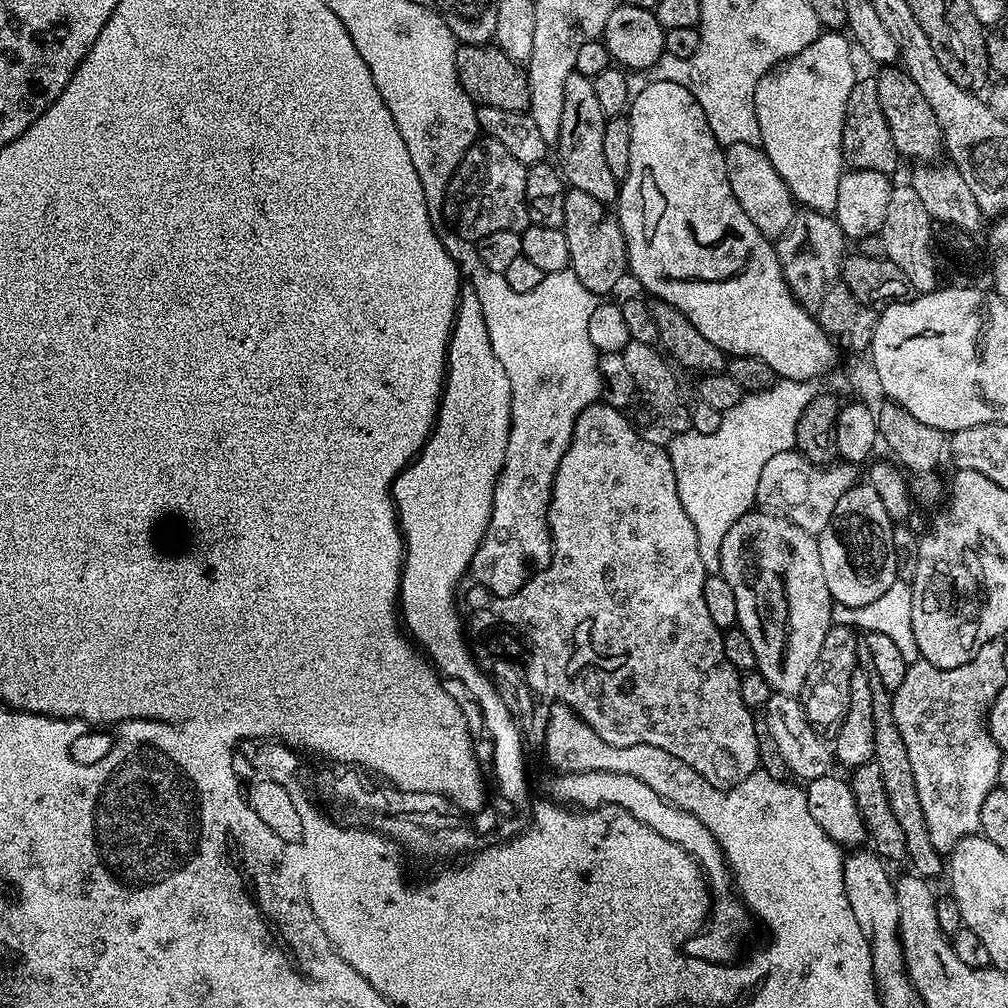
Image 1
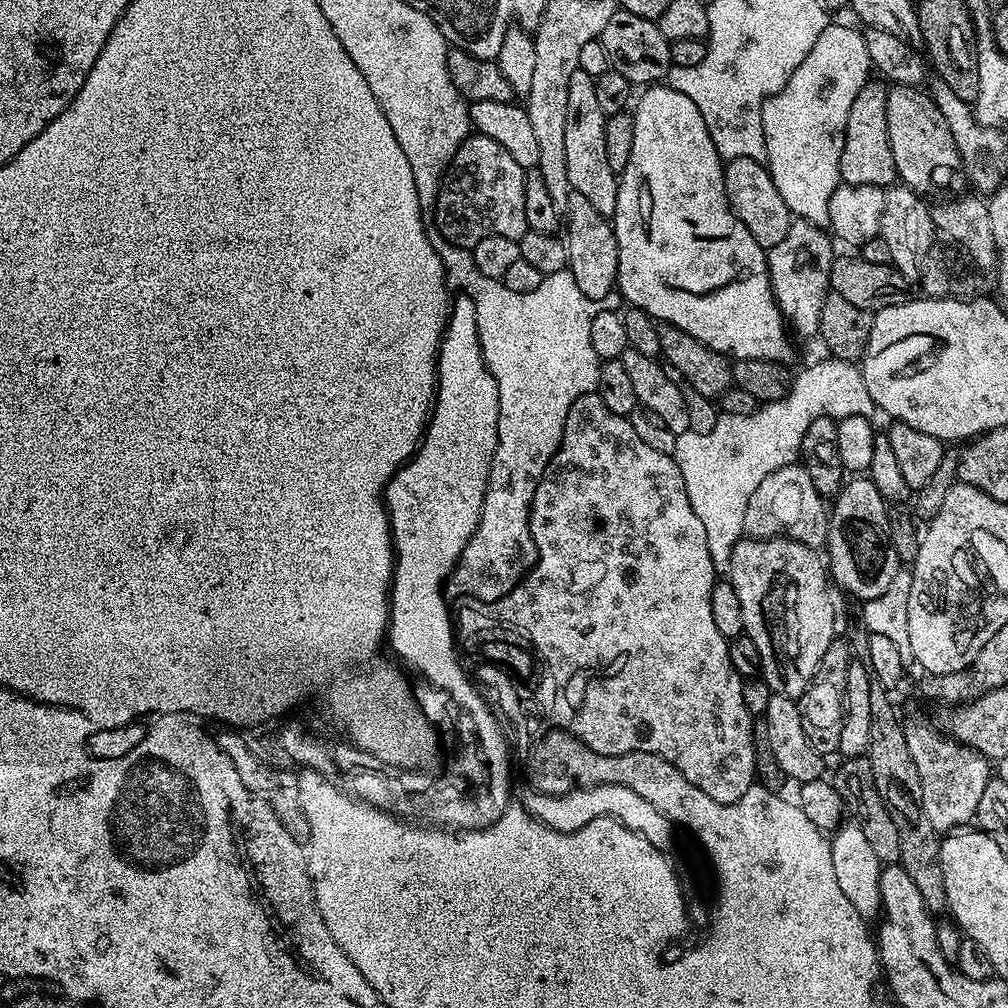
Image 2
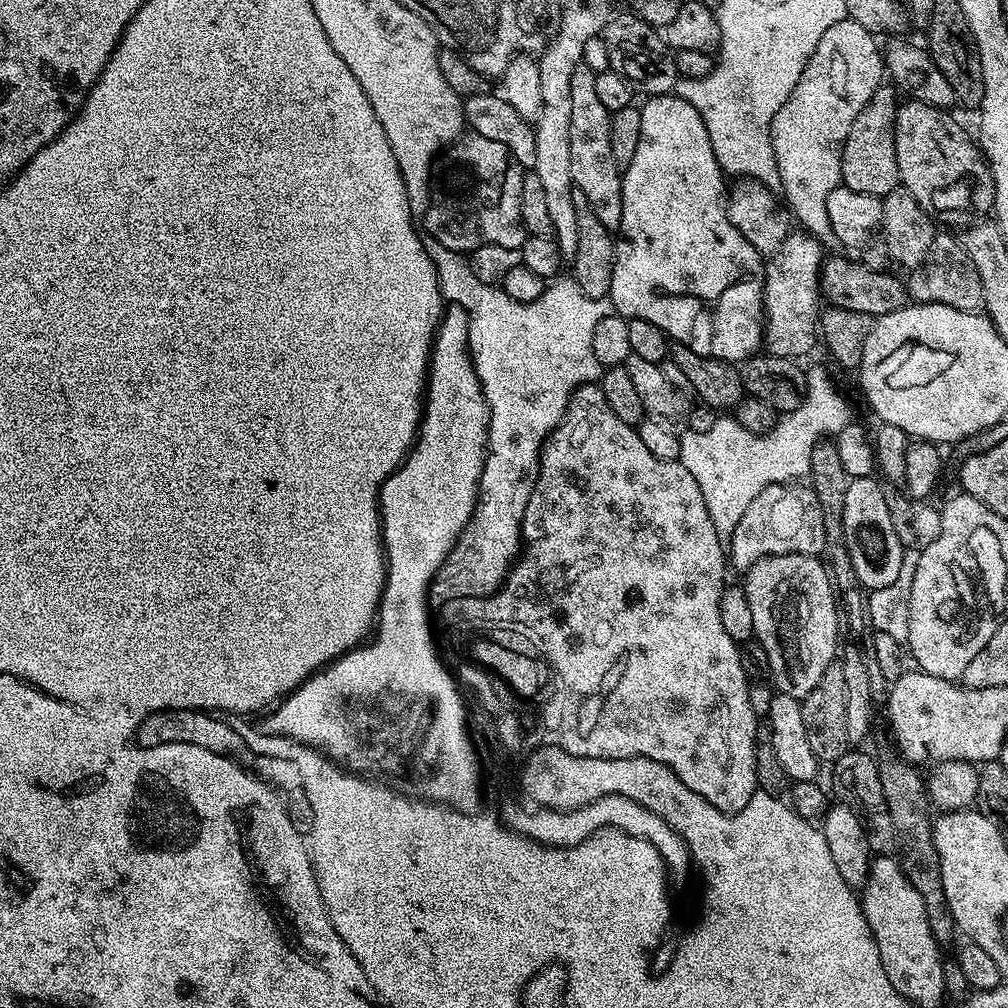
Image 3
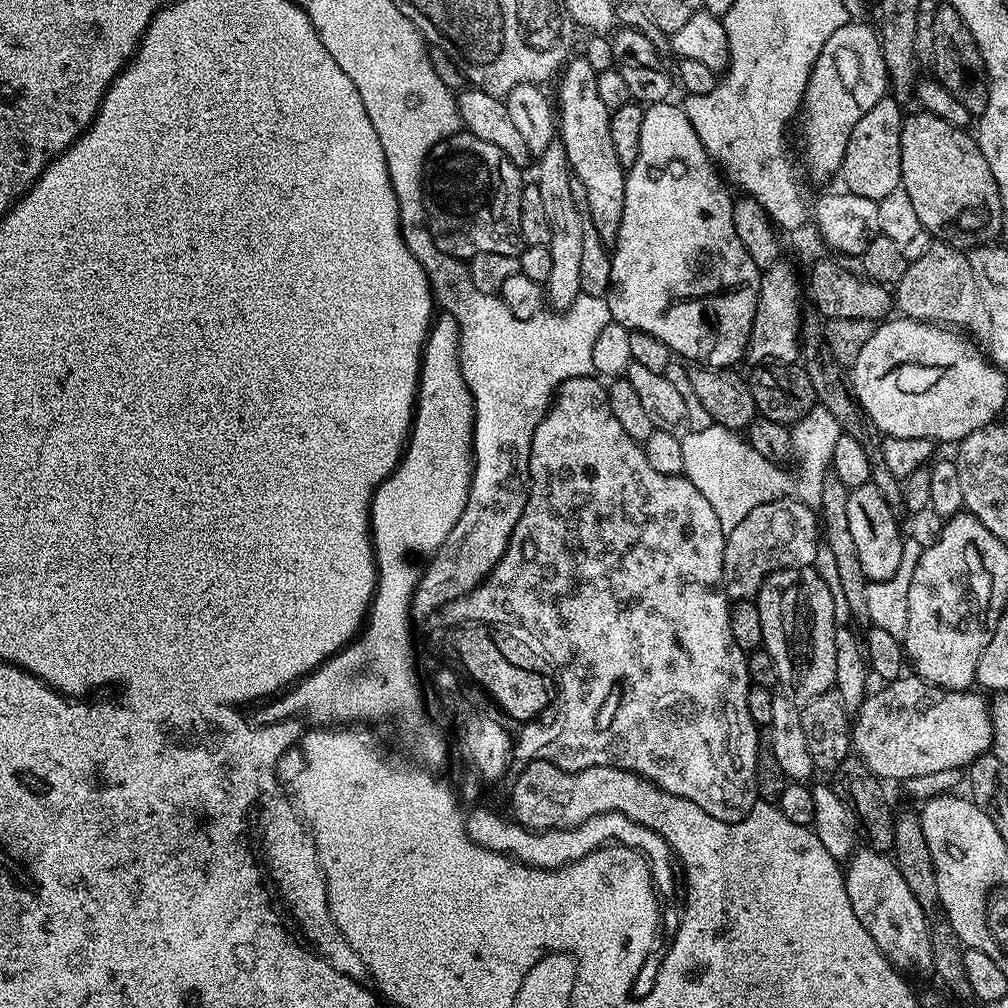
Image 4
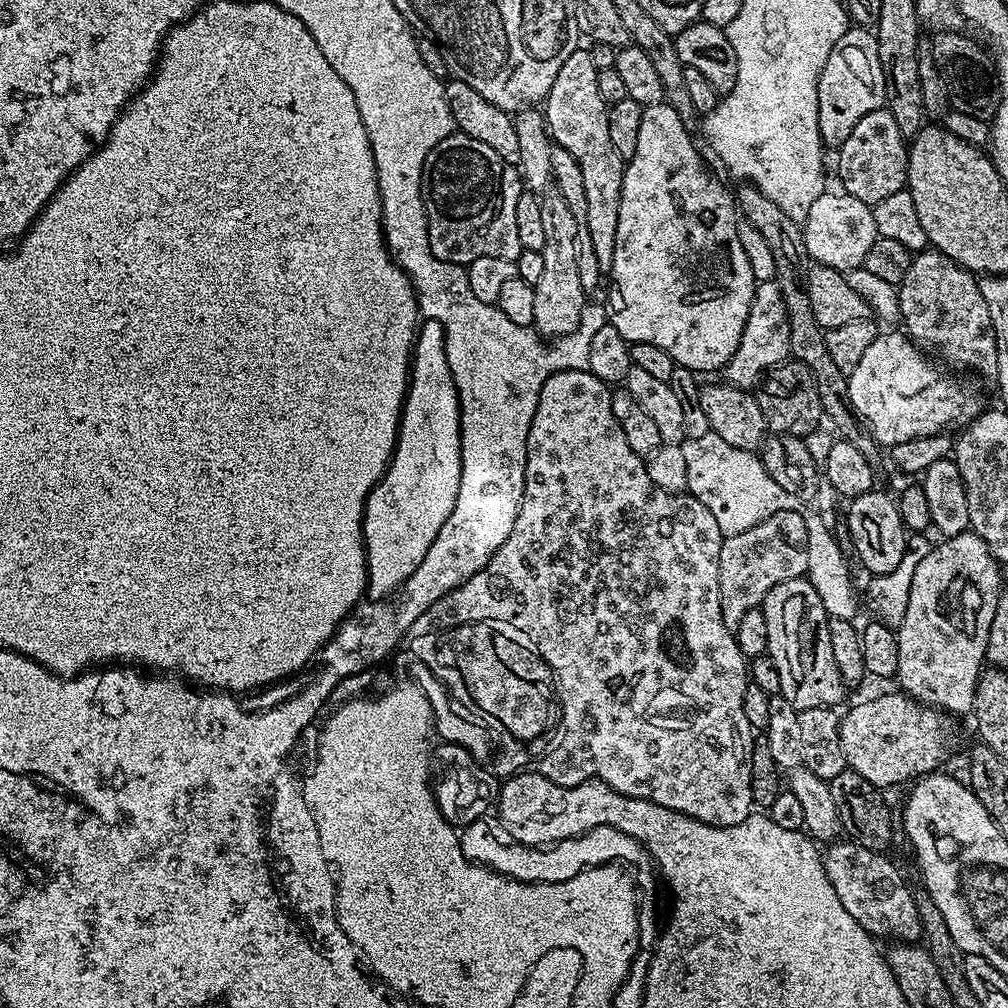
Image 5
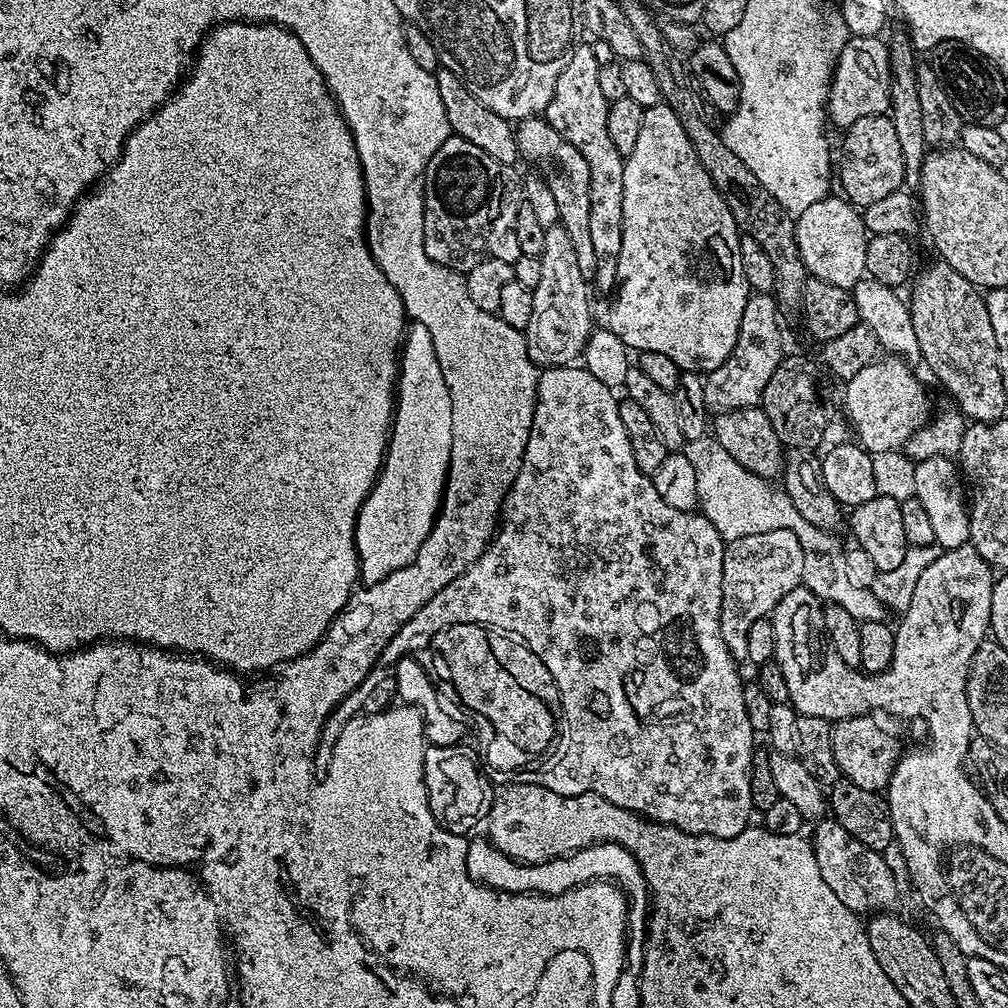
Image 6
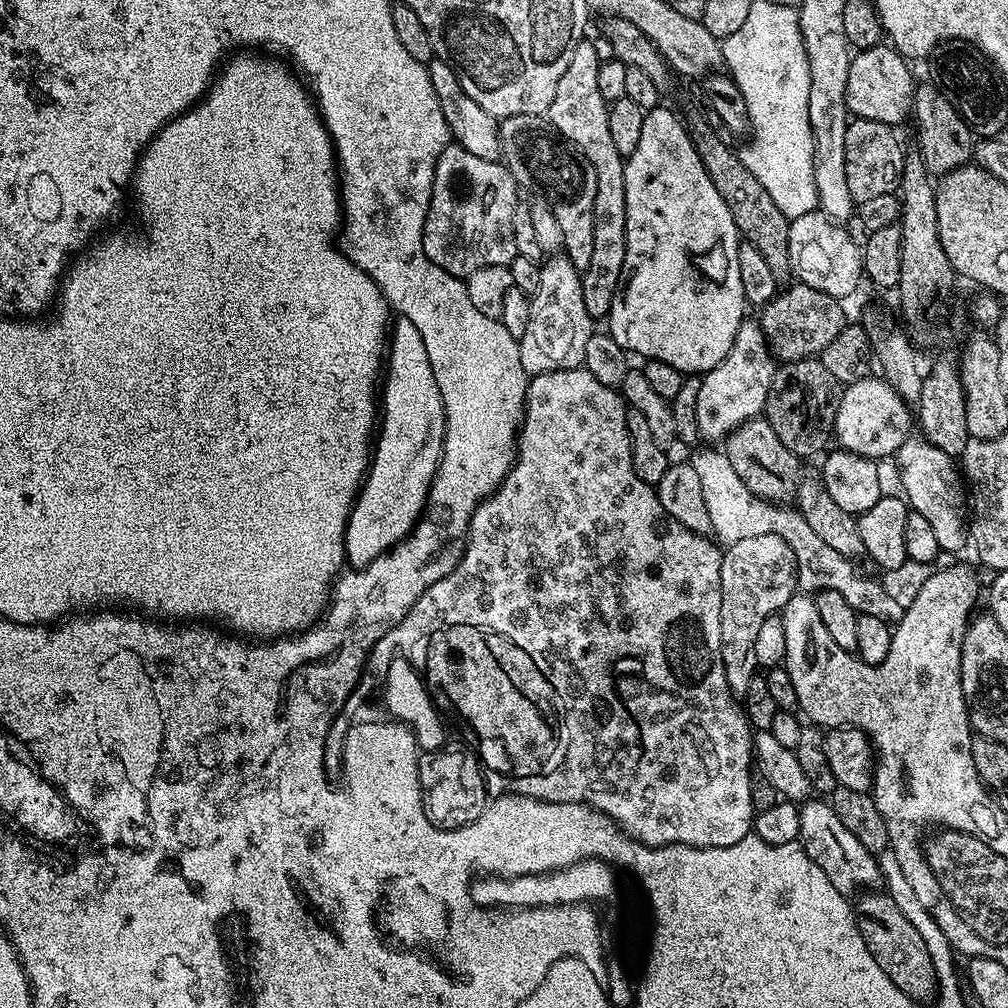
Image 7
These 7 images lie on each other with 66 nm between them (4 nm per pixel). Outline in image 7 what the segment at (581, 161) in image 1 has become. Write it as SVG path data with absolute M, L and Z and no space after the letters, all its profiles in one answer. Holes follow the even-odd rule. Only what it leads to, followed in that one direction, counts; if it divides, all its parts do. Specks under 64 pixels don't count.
M585 38L574 46L574 58L570 58L570 66L566 66L566 74L558 78L558 90L554 90L554 102L550 102L546 119L561 136L565 136L573 146L594 166L594 178L598 178L598 194L594 194L594 251L590 258L590 266L582 273L582 302L586 302L586 310L593 321L600 322L607 317L610 306L614 302L614 294L621 287L626 262L626 170L625 156L618 154L610 135L608 121L609 101L602 98L598 91L598 66L601 60L594 54L591 39Z

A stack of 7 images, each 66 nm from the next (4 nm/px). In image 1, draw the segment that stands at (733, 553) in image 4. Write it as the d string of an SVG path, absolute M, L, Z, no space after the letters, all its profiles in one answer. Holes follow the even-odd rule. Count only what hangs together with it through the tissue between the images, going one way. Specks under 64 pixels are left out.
M795 450L774 454L774 458L762 466L762 474L758 477L756 504L764 510L780 510L785 504L787 519L802 526L802 530L819 534L830 522L838 498L857 483L856 472L857 469L848 462L833 462L827 466L812 464Z

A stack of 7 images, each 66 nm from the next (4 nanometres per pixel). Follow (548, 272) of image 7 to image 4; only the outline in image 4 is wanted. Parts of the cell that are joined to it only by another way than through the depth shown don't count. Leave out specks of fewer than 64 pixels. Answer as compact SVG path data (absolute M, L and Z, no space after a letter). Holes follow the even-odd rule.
M553 142L535 161L536 176L534 183L542 194L542 203L546 209L546 219L550 222L551 269L546 285L546 300L553 309L570 308L574 298L581 295L580 279L582 278L582 218L572 193L573 176L570 173L566 150L563 144Z

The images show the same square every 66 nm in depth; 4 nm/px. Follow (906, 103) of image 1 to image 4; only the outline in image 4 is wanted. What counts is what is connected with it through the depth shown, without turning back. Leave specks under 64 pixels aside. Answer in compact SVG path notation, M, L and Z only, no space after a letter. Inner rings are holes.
M917 110L913 116L909 115L902 126L900 139L900 183L906 194L910 194L910 202L929 237L961 240L956 242L972 246L987 241L984 239L991 234L992 228L999 226L1002 213L998 182L994 182L986 158L982 158L975 135L968 133L967 136L966 133L963 127L951 125L930 112Z

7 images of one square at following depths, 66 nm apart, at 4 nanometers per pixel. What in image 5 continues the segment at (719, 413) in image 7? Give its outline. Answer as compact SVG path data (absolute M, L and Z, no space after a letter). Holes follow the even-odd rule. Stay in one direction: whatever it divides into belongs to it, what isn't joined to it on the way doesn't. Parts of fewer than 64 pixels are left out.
M776 280L759 281L750 306L748 321L738 342L738 350L734 350L731 358L724 363L723 379L733 388L755 389L776 365L789 359L790 350L790 326L780 285Z

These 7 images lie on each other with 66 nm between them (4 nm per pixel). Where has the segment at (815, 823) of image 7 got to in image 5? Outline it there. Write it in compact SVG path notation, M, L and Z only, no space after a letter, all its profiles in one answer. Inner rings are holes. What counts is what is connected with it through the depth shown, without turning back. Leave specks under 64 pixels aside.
M848 838L837 839L829 843L827 848L823 857L824 869L830 878L830 886L834 886L834 894L838 894L838 902L846 906L846 914L850 914L850 918L854 918L858 926L865 928L874 938L896 936L892 938L899 938L904 942L916 942L921 939L922 931L913 893L904 881L903 874L887 860L889 857L885 853L866 850L866 846L857 844Z

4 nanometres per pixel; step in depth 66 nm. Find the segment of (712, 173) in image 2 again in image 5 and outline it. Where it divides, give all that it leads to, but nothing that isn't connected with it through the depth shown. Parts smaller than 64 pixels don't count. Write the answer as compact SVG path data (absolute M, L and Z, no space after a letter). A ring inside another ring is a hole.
M667 102L650 104L642 114L642 126L638 130L638 150L634 150L634 158L627 161L622 182L622 202L618 206L618 238L614 238L614 258L610 275L612 289L606 299L606 320L626 338L629 345L650 342L650 346L658 346L658 350L666 350L670 358L679 367L703 374L723 369L724 363L731 358L734 350L738 350L738 342L742 338L742 330L748 321L752 299L756 293L758 281L754 278L754 270L750 270L750 262L746 259L746 250L742 250L742 242L738 242L738 209L731 191L727 192L714 177L708 173L696 144L692 141L693 133L682 124L676 110Z

